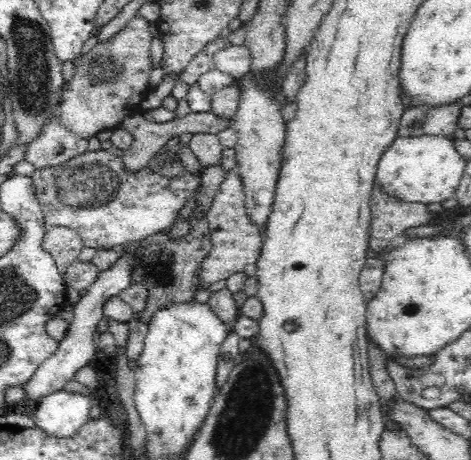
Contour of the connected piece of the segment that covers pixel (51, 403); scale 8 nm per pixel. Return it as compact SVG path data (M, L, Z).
M57 390L43 396L35 409L35 427L57 437L69 437L90 419L91 396Z

